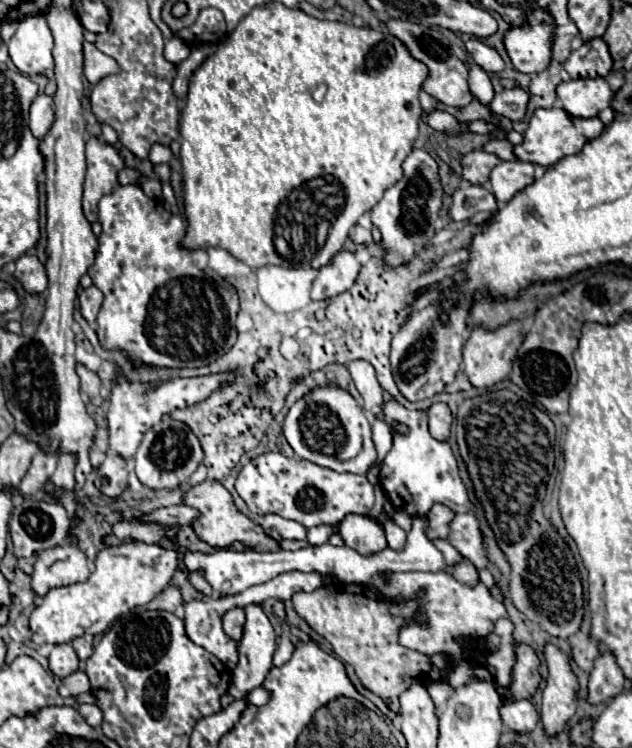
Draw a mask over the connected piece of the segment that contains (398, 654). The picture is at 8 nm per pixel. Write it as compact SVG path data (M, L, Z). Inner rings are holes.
M336 582L330 586L322 586L310 594L296 592L292 596L292 604L298 616L306 620L306 624L316 634L320 634L332 644L336 656L354 668L362 686L378 694L384 704L396 714L400 712L398 698L402 692L406 692L416 682L426 680L428 684L432 680L440 680L448 672L448 658L444 654L428 658L398 644L398 630L416 612L414 602L386 602L366 586Z

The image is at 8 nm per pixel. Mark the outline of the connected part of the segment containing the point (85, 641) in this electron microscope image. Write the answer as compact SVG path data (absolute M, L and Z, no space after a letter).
M80 636L80 638L72 640L72 646L74 646L74 650L76 650L78 658L80 658L80 668L84 670L86 668L86 660L92 654L92 638L90 636Z

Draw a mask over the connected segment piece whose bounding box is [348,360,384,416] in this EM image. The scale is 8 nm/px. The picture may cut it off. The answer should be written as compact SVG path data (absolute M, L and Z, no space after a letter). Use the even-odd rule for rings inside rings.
M356 360L348 364L350 376L360 392L360 396L364 398L364 410L372 412L372 414L382 414L382 406L384 406L384 390L380 388L376 376L374 376L374 368L370 362L366 360Z

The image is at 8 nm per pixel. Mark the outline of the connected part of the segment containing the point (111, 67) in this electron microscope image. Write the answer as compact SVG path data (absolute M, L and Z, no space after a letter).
M84 42L84 76L90 84L98 84L104 76L116 74L118 64L114 58L102 54L94 44Z

